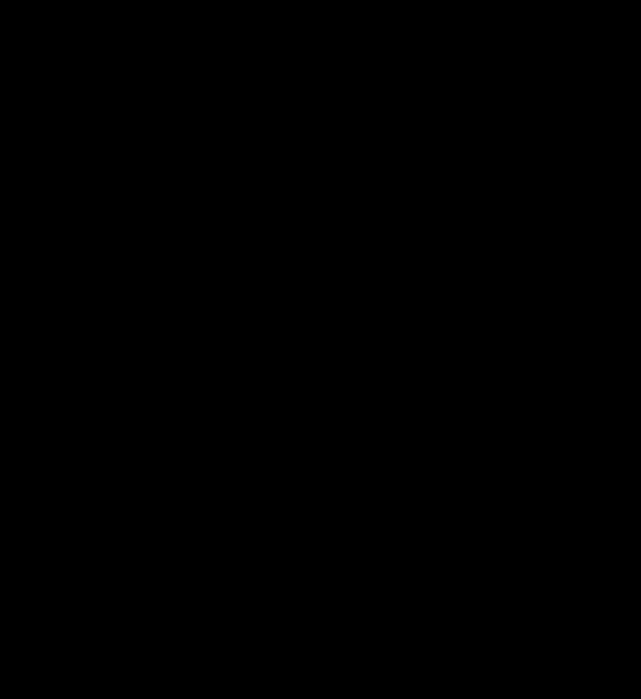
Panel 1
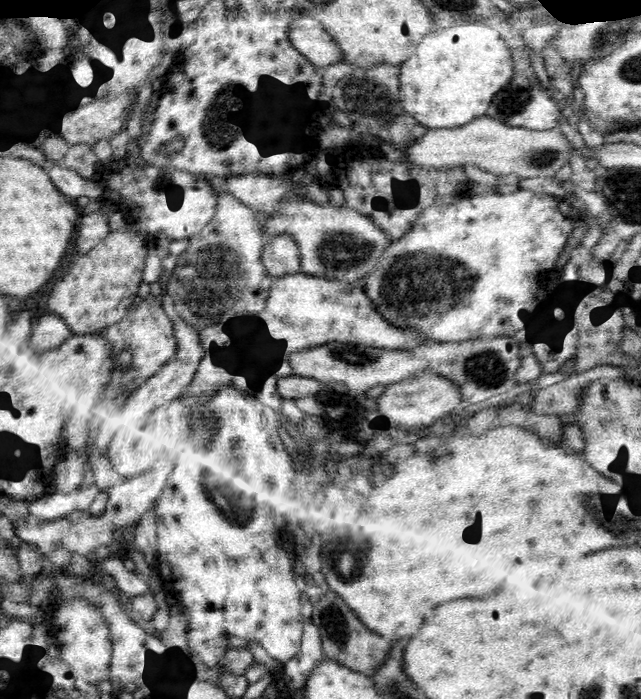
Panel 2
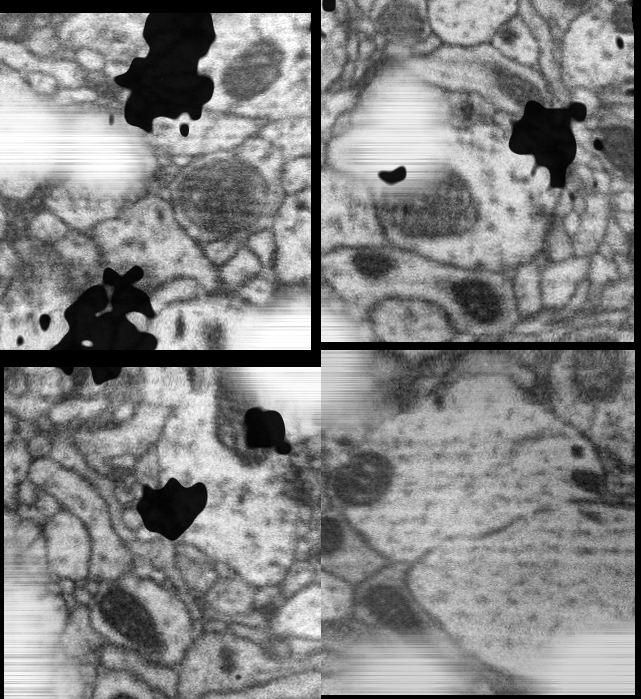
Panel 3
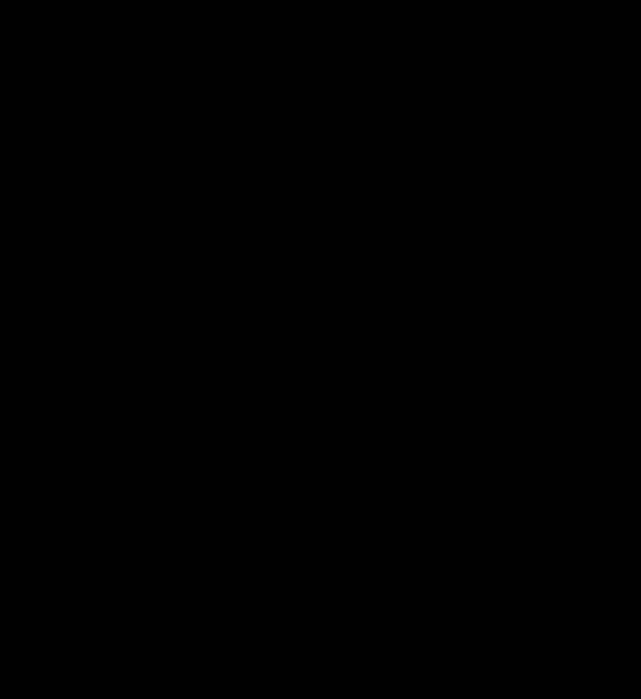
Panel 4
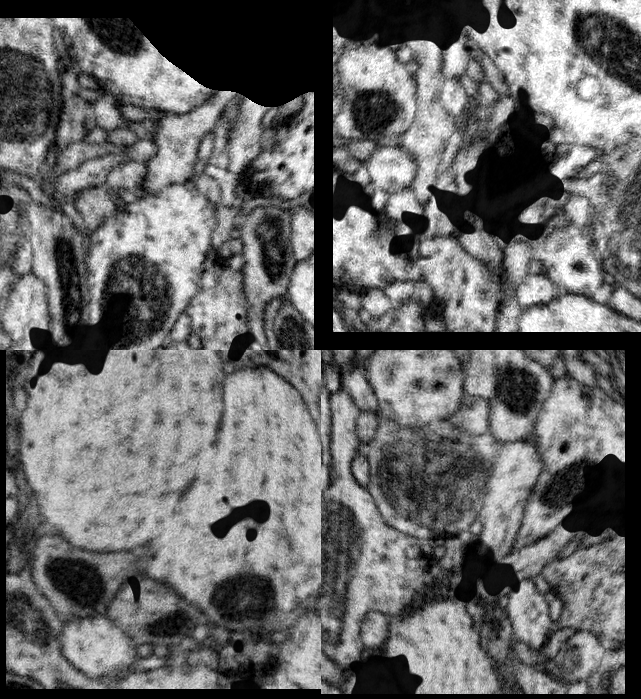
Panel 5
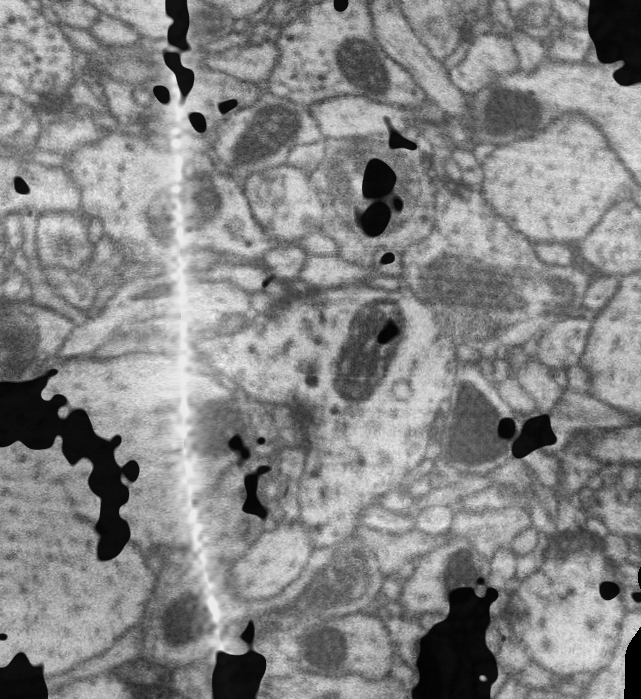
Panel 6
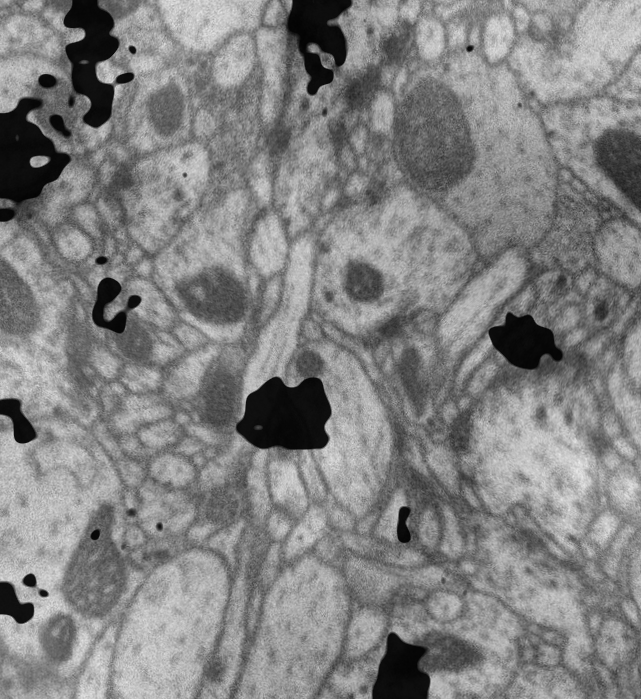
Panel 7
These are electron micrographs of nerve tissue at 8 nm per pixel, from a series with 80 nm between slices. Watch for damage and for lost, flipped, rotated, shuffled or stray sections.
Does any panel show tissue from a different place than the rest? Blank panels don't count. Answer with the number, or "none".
7

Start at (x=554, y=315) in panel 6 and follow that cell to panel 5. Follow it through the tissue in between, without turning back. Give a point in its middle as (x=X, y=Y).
(x=333, y=560)

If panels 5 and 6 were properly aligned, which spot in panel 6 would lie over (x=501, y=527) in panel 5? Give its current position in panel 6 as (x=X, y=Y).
(x=409, y=113)

